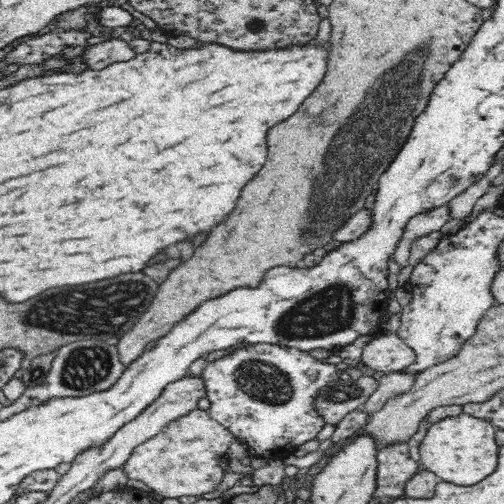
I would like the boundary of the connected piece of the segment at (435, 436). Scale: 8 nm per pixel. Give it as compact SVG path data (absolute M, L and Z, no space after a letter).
M462 411L432 424L419 444L420 469L436 474L444 482L472 486L496 472L500 446L495 441L496 427Z

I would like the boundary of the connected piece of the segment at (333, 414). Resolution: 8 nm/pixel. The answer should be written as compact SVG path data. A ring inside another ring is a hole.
M362 375L357 380L342 376L320 389L313 405L325 424L335 425L349 412L362 407L376 387L377 376Z

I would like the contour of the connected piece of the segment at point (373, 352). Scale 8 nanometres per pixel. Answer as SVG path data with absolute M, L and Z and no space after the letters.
M385 331L382 334L376 335L374 340L363 348L360 362L364 366L375 370L377 375L383 375L385 373L400 372L409 364L412 364L415 358L415 352L404 341L400 340L397 334Z

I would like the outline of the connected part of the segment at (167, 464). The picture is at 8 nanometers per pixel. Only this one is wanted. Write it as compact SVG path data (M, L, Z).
M196 409L176 420L170 422L160 429L160 432L139 444L132 452L132 456L128 458L122 466L127 478L134 480L142 480L149 488L166 498L182 498L182 496L202 496L206 492L214 492L218 488L218 484L222 482L225 470L222 464L222 458L226 456L228 446L234 442L235 434L230 432L224 425L216 422L208 411Z

